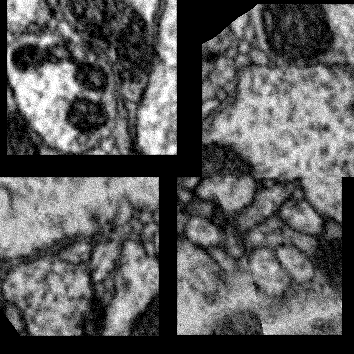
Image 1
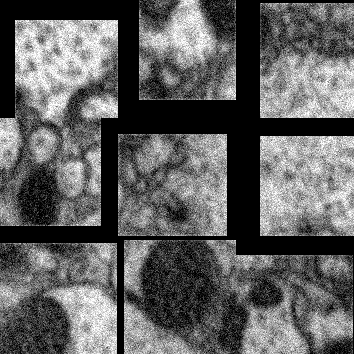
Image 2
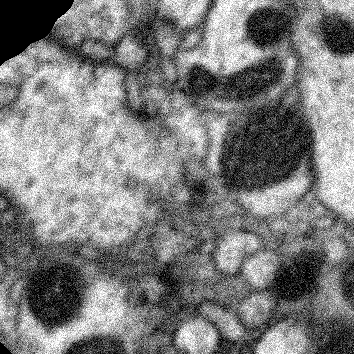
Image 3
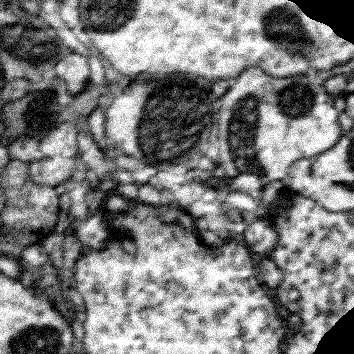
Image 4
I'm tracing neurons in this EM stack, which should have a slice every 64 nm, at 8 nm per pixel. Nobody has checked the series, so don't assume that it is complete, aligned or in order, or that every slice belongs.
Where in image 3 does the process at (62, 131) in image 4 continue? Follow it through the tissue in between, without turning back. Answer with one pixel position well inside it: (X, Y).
(259, 269)

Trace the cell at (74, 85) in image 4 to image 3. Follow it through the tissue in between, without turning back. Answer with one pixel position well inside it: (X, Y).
(336, 250)

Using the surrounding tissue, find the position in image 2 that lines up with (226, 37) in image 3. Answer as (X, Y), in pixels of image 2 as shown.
(277, 341)

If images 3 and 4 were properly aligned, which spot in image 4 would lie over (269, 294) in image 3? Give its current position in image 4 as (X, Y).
(33, 135)

